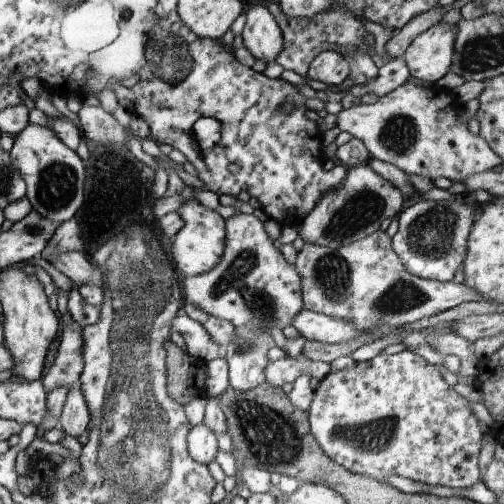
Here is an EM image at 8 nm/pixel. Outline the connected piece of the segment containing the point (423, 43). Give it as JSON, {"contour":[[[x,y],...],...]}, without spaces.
{"contour":[[[436,23],[419,34],[402,56],[409,74],[436,85],[450,71],[456,35],[456,26],[450,23]]]}

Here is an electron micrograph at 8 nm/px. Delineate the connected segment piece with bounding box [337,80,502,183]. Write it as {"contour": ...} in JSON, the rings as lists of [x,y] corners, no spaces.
{"contour":[[[408,80],[373,104],[343,109],[337,114],[337,126],[363,142],[370,160],[390,163],[407,175],[418,174],[432,181],[444,176],[454,183],[462,182],[469,176],[492,171],[502,162],[482,136],[472,134],[460,121],[459,104],[448,91],[419,87]]]}

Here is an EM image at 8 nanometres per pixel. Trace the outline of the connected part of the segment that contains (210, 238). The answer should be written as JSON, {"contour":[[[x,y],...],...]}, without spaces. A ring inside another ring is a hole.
{"contour":[[[192,195],[189,202],[178,212],[184,222],[180,232],[174,238],[170,259],[176,270],[186,277],[201,275],[212,270],[221,259],[226,242],[225,220],[216,211],[207,210]]]}

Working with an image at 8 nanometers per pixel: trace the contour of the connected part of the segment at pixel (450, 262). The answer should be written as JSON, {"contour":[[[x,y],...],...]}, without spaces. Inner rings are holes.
{"contour":[[[459,197],[443,201],[420,200],[400,212],[398,232],[391,238],[391,245],[407,272],[423,279],[452,281],[456,270],[463,265],[478,210],[473,199]]]}

